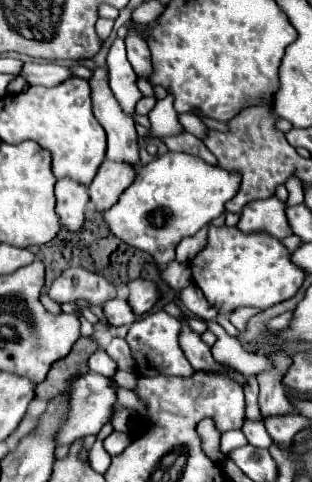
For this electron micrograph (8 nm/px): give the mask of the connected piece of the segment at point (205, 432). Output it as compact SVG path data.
M204 418L202 422L198 422L196 432L202 440L202 450L204 454L208 454L210 460L214 460L216 464L222 464L226 460L226 456L220 452L220 432L214 424L212 418Z

